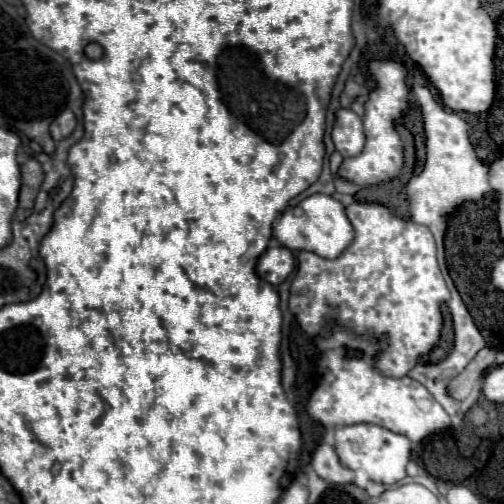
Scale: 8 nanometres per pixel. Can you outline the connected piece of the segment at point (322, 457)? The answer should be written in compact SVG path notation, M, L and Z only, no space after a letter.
M321 442L311 458L311 468L331 484L347 484L355 480L355 472L345 468L333 448L333 444Z

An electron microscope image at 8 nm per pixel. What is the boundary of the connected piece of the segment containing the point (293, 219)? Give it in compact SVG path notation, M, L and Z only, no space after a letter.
M313 194L301 200L297 206L287 208L273 224L275 238L289 250L313 252L321 258L337 258L353 240L353 228L345 216L345 208L331 196Z

